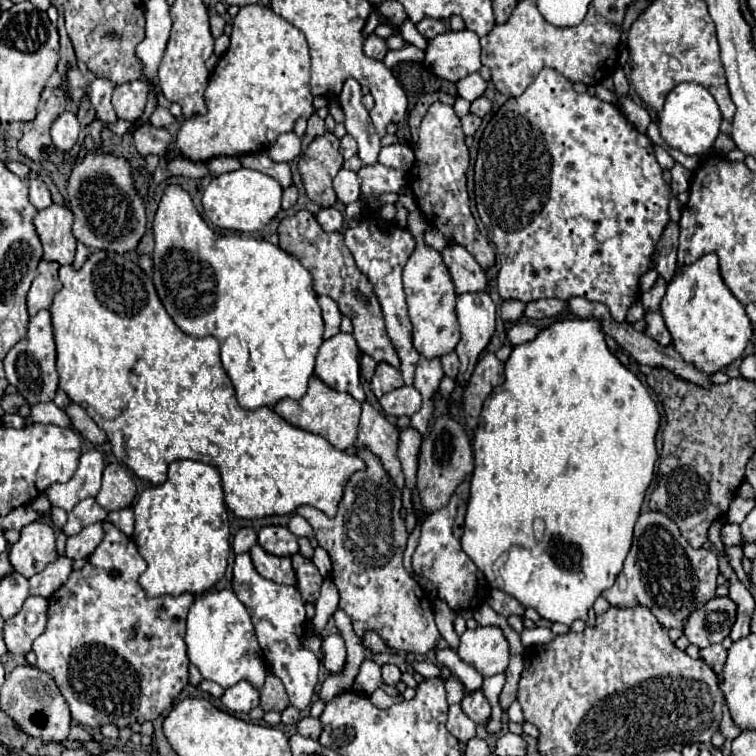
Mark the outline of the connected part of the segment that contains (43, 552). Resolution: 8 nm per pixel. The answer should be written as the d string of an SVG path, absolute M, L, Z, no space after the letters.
M31 522L21 530L21 538L11 546L11 564L15 572L31 578L47 564L57 560L55 530L47 522Z

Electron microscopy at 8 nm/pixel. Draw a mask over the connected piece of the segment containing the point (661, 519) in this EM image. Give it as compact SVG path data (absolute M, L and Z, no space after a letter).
M643 512L635 524L635 536L633 546L625 558L623 570L617 576L615 584L603 592L603 598L609 600L611 606L635 606L643 604L647 606L659 620L663 628L683 628L687 622L687 616L697 608L705 606L713 596L717 588L717 556L711 550L695 550L679 532L675 522L667 518L661 512Z

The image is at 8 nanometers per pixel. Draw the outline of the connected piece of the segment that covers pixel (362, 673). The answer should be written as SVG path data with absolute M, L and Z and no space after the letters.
M365 660L365 662L361 664L361 668L359 668L357 678L353 680L351 690L357 692L357 694L371 696L381 684L383 684L383 680L381 680L381 668L379 668L375 662Z

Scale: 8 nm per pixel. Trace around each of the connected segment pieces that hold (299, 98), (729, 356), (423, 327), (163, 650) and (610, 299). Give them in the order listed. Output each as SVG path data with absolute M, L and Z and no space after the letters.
M243 6L233 18L231 46L221 56L205 90L205 116L191 116L175 146L193 162L267 150L279 134L293 132L297 118L315 112L309 88L309 48L305 36L269 6Z
M707 254L695 264L683 266L679 274L673 276L661 302L661 316L671 332L673 348L685 362L693 364L703 374L713 374L743 356L743 350L753 334L743 304L731 294L719 274L715 254Z
M419 210L409 214L407 230L415 238L415 250L403 268L403 286L407 294L409 318L413 324L413 346L421 356L431 360L431 358L441 358L455 350L459 342L459 324L455 316L457 294L455 294L449 270L443 262L443 256L437 250L431 250L431 246L423 242L425 226L427 222Z
M103 522L103 528L105 538L95 548L89 562L81 570L73 570L69 580L51 596L47 630L33 642L33 652L37 654L35 666L53 676L77 724L85 728L105 724L123 728L135 722L143 724L155 720L187 686L189 660L183 636L187 610L195 596L181 594L177 600L147 600L143 588L137 584L147 564L137 552L135 542L111 522Z
M543 68L533 84L515 98L509 98L489 120L489 124L483 130L483 136L479 140L479 152L475 160L475 204L479 218L483 226L487 228L489 240L495 244L495 250L499 254L499 296L503 300L521 300L531 302L537 298L559 298L569 300L571 296L583 296L591 302L601 302L609 308L615 322L625 322L627 308L641 298L639 292L639 278L653 268L653 252L655 246L669 224L669 212L667 204L671 198L671 186L661 176L661 166L655 160L653 144L647 138L647 134L635 130L627 116L619 112L619 106L603 102L601 98L595 98L591 94L577 94L571 86L571 82L559 74L553 68Z

